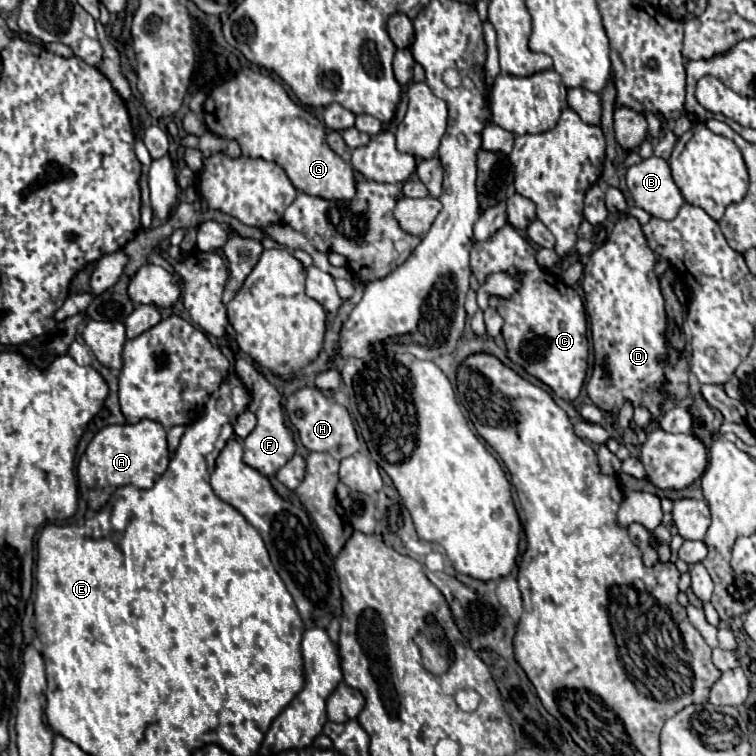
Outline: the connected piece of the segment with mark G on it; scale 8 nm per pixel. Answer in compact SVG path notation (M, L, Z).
M244 67L232 79L216 85L204 103L204 123L214 135L224 137L228 141L238 141L244 157L278 163L298 191L322 199L352 199L352 195L356 193L352 167L328 147L324 125L308 109L296 105L286 93L286 89L270 75Z

